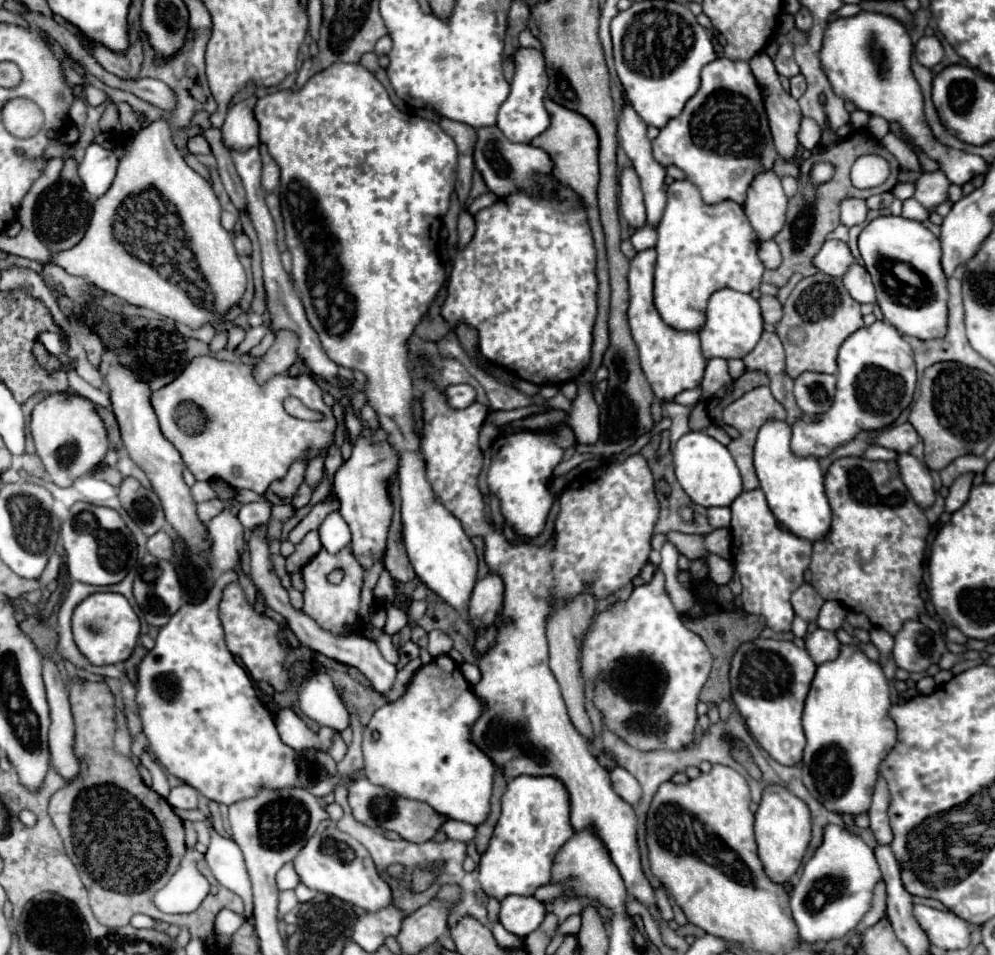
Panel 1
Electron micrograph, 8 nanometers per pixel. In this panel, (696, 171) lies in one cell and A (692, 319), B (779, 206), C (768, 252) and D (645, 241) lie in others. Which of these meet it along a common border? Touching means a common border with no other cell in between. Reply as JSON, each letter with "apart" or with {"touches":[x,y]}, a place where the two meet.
{"A":{"touches":[710,203]},"B":{"touches":[752,180]},"C":"apart","D":"apart"}

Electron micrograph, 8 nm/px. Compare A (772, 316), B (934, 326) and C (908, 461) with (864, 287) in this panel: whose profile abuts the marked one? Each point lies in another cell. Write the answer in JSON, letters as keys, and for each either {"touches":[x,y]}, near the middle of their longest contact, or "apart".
{"A":"apart","B":{"touches":[871,282]},"C":"apart"}

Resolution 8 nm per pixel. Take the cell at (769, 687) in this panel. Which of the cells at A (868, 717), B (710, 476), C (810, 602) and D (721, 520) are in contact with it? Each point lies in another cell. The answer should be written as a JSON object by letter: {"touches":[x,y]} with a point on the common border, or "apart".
{"A":{"touches":[802,714]},"B":"apart","C":"apart","D":"apart"}

